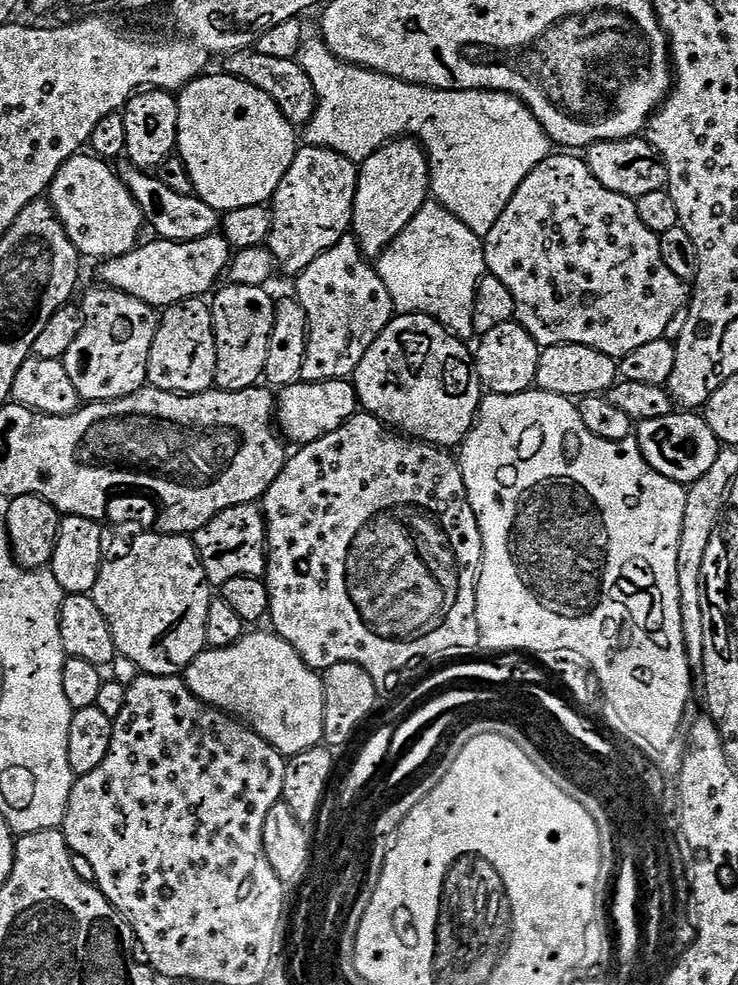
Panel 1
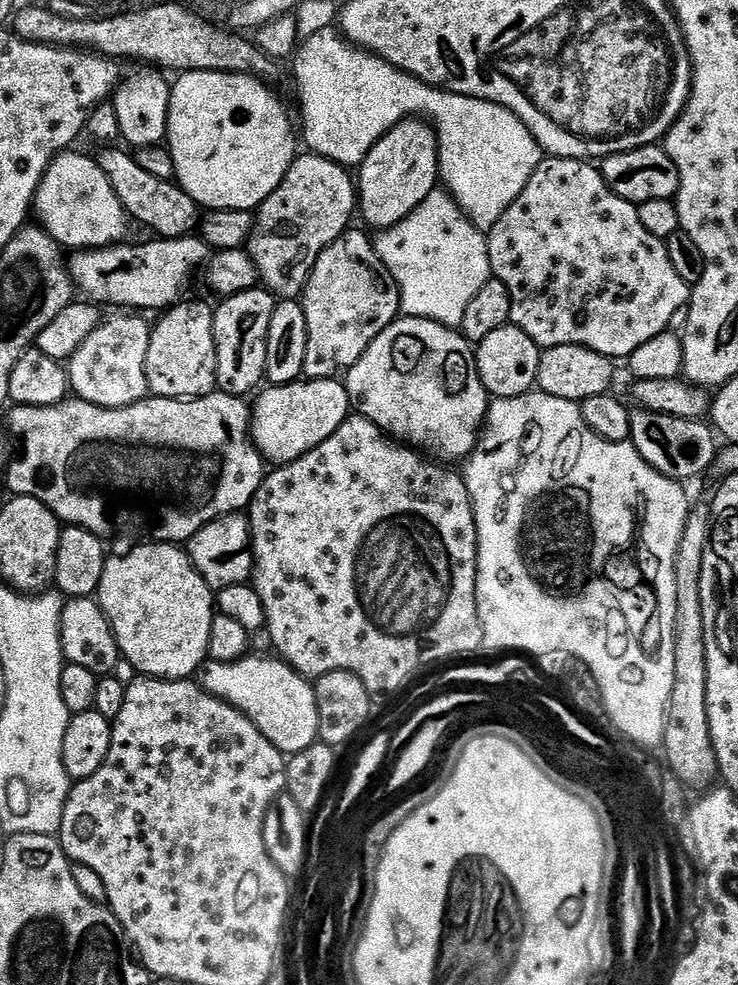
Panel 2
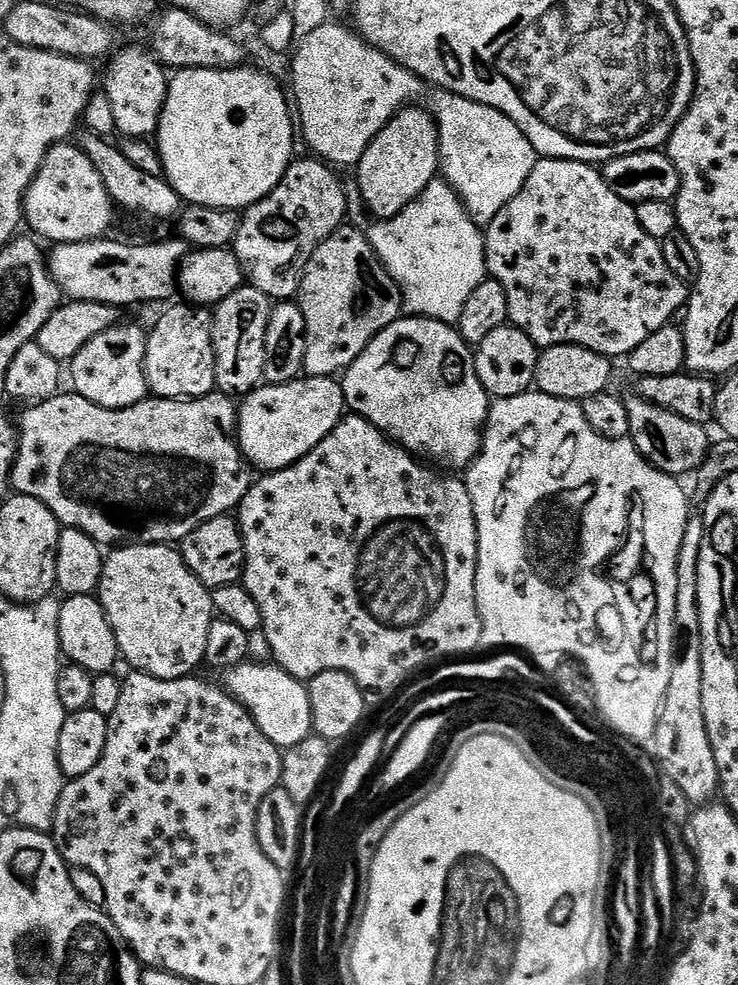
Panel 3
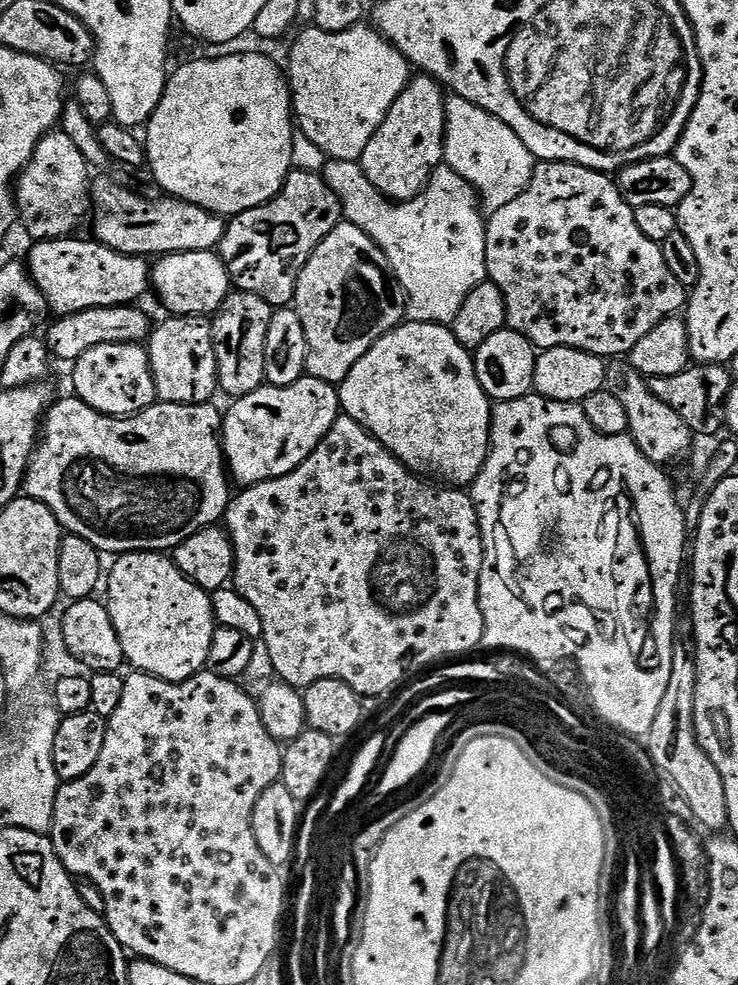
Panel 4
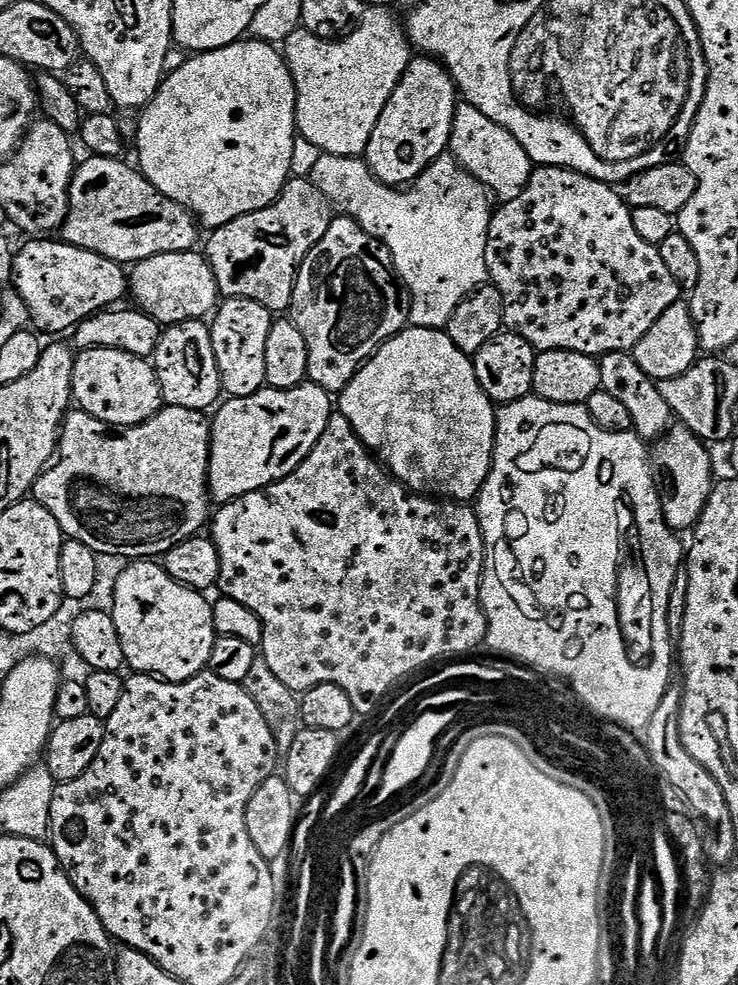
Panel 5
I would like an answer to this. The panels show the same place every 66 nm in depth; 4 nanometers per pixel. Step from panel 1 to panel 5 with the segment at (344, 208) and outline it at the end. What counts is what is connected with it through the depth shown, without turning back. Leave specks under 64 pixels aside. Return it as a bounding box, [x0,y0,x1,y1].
[206,179,334,314]

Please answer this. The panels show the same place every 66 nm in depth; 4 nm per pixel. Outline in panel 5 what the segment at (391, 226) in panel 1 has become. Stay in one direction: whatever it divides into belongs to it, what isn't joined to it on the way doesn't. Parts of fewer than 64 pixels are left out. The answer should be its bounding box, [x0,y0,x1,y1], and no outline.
[363,54,458,186]

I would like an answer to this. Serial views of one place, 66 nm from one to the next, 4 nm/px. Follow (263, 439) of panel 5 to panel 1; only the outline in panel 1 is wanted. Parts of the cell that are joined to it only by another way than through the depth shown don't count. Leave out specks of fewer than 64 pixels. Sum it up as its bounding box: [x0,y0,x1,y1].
[274,379,357,446]

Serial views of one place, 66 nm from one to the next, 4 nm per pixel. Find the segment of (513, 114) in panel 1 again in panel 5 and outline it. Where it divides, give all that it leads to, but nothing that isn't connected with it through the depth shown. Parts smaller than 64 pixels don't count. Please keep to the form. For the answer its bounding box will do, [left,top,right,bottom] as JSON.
[282,7,534,201]

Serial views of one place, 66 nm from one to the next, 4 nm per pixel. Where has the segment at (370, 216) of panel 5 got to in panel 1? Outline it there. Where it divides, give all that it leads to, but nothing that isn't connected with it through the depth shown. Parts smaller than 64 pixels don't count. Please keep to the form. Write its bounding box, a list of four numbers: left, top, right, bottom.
[374,202,486,338]

